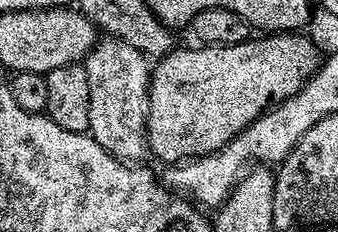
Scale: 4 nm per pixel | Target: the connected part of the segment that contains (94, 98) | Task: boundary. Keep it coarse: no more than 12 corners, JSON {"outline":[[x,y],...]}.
{"outline":[[116,36],[81,61],[87,132],[110,156],[148,155],[148,57]]}

